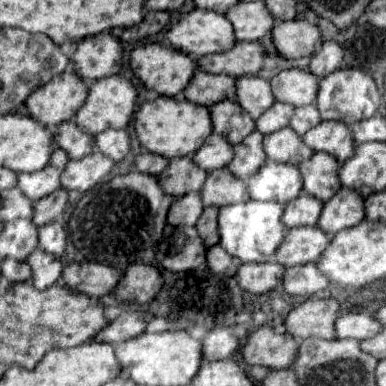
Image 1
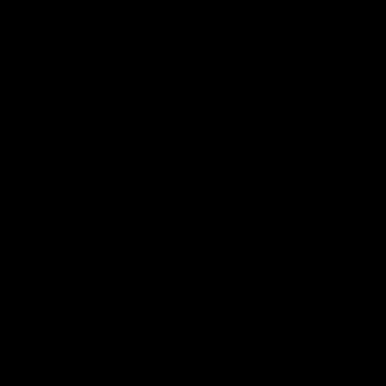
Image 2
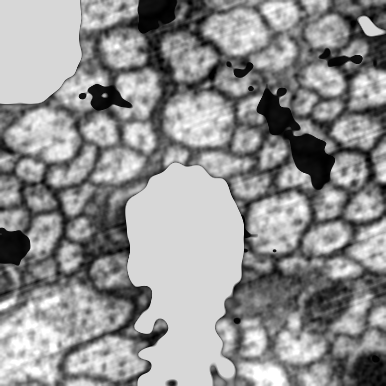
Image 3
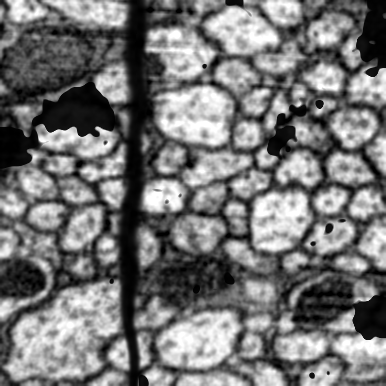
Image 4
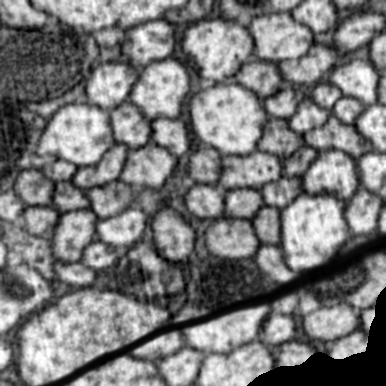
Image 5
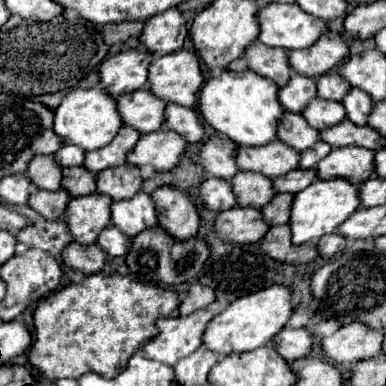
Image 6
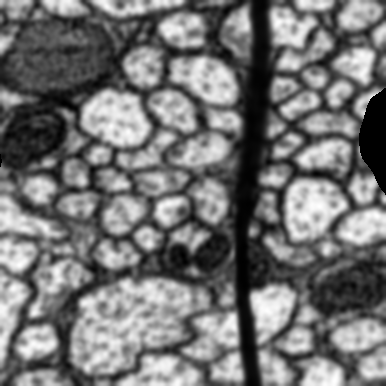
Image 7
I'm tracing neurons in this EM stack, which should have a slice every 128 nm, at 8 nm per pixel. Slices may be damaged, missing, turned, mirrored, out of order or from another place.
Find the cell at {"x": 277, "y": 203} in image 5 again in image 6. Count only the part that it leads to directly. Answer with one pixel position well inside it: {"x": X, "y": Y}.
{"x": 296, "y": 181}

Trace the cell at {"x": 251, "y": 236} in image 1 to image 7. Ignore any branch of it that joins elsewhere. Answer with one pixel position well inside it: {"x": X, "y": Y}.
{"x": 313, "y": 204}

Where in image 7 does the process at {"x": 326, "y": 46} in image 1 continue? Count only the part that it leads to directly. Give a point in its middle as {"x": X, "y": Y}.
{"x": 385, "y": 37}

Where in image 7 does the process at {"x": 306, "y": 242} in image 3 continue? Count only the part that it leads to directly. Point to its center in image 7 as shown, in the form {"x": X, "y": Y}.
{"x": 369, "y": 227}

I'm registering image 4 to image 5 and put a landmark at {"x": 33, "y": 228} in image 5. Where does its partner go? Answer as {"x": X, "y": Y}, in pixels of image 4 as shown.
{"x": 56, "y": 219}

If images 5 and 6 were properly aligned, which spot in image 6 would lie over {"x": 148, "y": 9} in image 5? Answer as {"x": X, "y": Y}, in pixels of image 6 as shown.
{"x": 154, "y": 4}

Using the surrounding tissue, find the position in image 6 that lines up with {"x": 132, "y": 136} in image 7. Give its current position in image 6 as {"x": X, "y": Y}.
{"x": 114, "y": 131}

